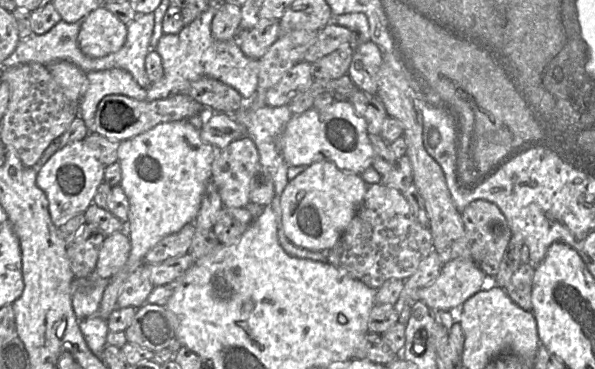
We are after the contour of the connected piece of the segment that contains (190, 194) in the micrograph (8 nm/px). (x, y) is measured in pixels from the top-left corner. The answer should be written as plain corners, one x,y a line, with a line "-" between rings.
188,120
161,123
152,129
120,142
118,163
121,166
121,187
129,201
128,221
122,231
131,243
129,258
120,272
110,279
100,304
98,315
108,319
117,308
117,301
122,287
131,273
144,263
147,252
165,236
181,230
186,224
193,223
201,206
201,200
210,179
214,161
212,145
204,142
200,132

